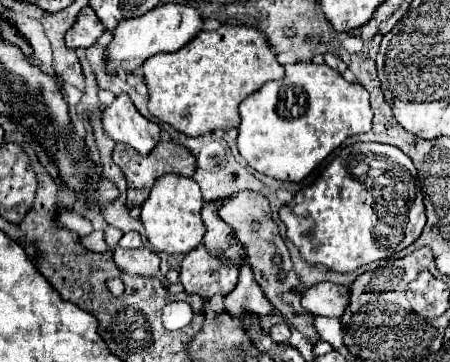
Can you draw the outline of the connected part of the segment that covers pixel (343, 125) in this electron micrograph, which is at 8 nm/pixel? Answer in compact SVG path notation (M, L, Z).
M292 63L284 65L284 77L262 85L256 93L248 95L240 103L240 125L238 125L238 151L246 163L278 181L300 183L308 177L342 141L356 133L368 133L372 129L372 109L368 103L368 91L360 83L348 83L340 73L328 65L314 63Z

